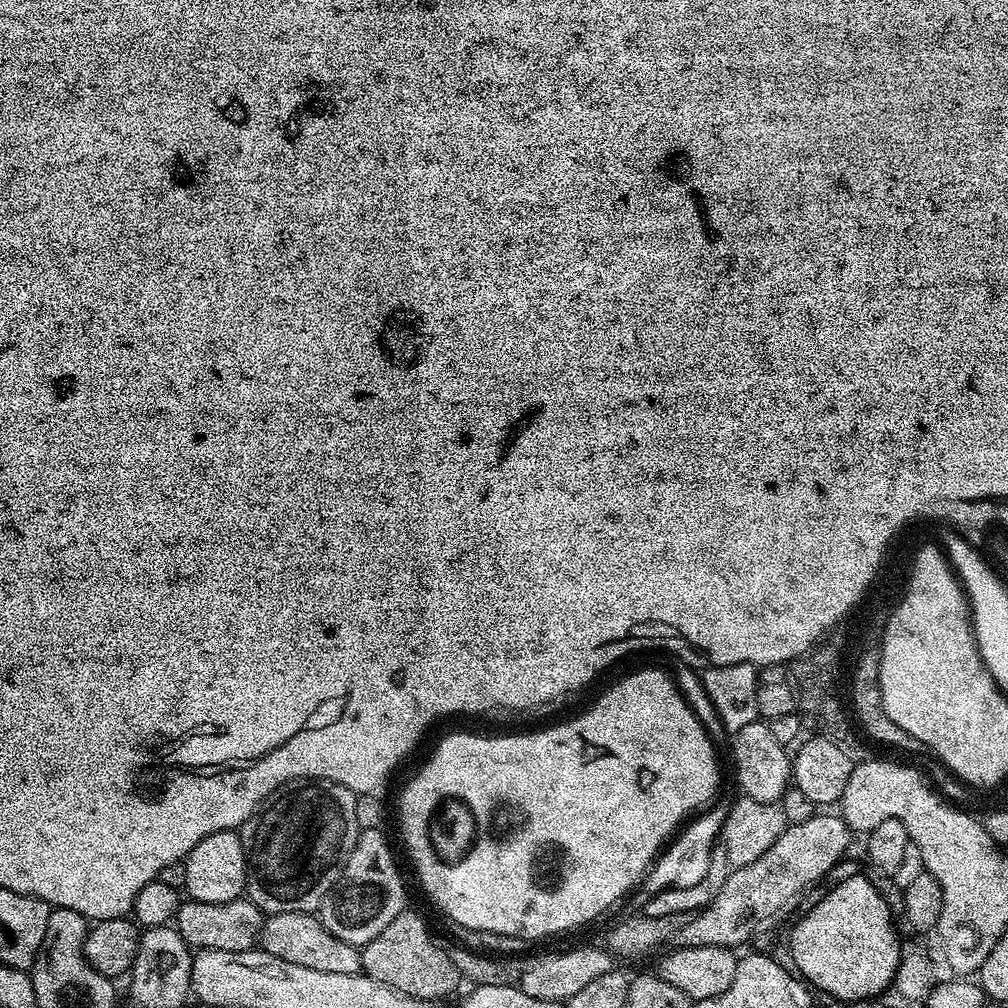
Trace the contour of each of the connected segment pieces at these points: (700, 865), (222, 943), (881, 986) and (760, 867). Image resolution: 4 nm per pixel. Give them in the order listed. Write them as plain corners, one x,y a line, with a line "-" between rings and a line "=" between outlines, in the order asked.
718,790
718,794
710,794
706,809
698,808
700,814
690,814
692,818
680,820
670,829
654,850
654,856
643,863
643,868
628,886
634,890
636,886
642,886
642,892
648,900
664,888
695,888
703,885
703,880
708,876
708,867
712,864
712,847
717,847
720,829
724,827
733,803
734,794
722,794
722,790
=
188,898
176,911
174,927
193,950
250,952
257,947
265,919
260,907
247,898
230,902
198,902
=
864,874
851,876
850,878
846,878
846,882
842,882
838,886
827,889
827,891
823,893
825,896
822,897
821,900
818,901
817,904
797,922
796,929
792,932
790,947
792,950
792,963
795,971
799,973
799,975
803,977
813,989
821,988
825,997
835,996
837,999
845,1001
870,999
890,986
891,980
894,978
895,972
898,970
901,941
899,939
896,940
896,928
892,925
892,912
888,909
888,904
884,901
883,894
867,880
866,876
867,875
=
814,814
806,822
789,824
784,832
750,866
732,868
725,878
720,893
712,901
705,903
693,915
690,926
682,926
674,938
677,948
690,946
718,946
735,949
736,944
744,944
756,932
759,924
776,916
803,888
823,878
835,864
845,859
848,847
852,844
854,833
843,815
820,816

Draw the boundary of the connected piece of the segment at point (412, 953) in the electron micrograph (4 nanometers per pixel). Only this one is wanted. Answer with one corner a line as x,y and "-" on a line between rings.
411,910
400,912
398,918
394,918
394,922
390,922
390,926
386,926
386,930
382,930
382,934
378,934
378,938
374,938
369,944
363,945
360,954
360,966
363,975
374,978
407,996
433,1002
439,1002
443,996
450,995
455,990
456,983
461,983
462,980
454,962
450,962
447,947
443,943
441,945
436,944
435,938
428,933
427,922
418,913
411,912

